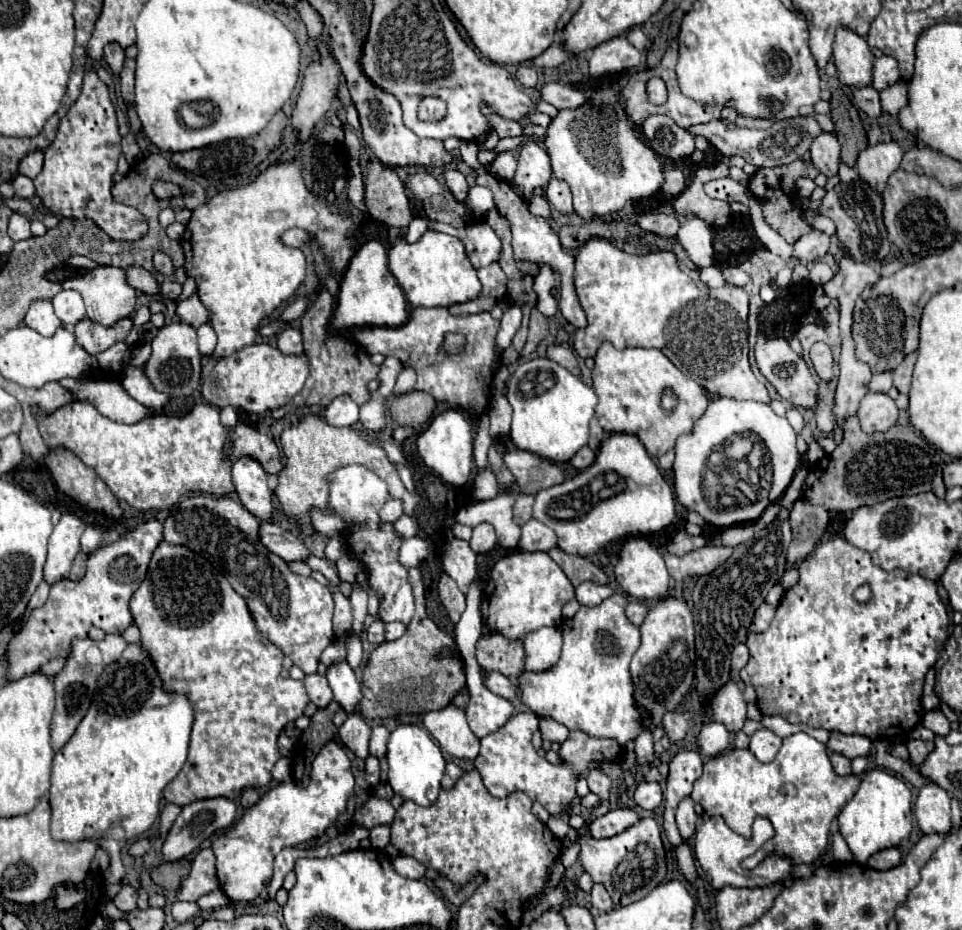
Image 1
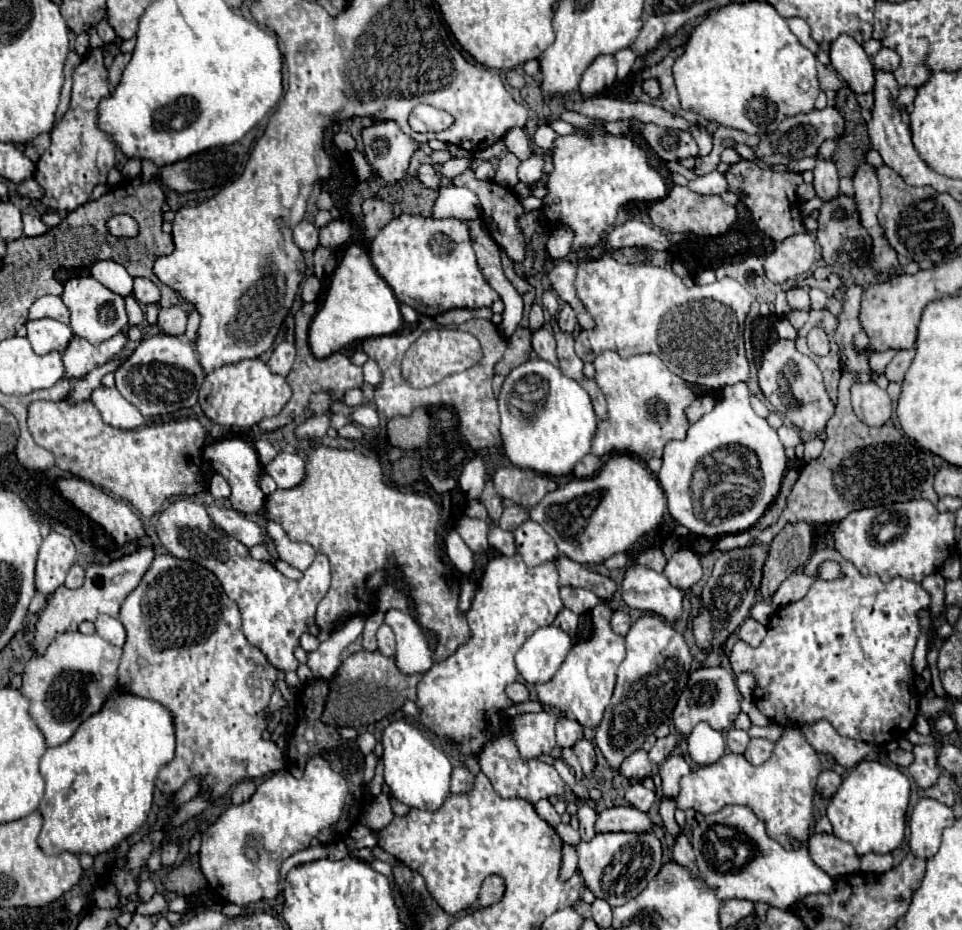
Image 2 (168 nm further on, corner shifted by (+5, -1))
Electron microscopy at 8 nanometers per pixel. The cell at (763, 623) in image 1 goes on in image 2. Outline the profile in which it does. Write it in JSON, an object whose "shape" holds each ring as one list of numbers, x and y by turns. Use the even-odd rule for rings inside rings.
{"shape":[[746,618,744,624,738,630,738,638,744,640,746,644,750,644,750,646,758,646,764,636,766,636,766,626,754,622,752,618]]}

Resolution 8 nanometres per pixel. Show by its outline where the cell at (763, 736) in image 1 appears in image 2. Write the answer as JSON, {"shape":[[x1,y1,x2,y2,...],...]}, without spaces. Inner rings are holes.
{"shape":[[752,738,744,756,750,764,764,764,772,756,772,750,774,750,774,742,764,738]]}

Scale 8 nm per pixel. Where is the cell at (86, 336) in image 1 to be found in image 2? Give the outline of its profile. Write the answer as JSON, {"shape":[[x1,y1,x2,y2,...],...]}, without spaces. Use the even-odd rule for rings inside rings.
{"shape":[[118,334,98,346,74,336,68,344,68,348,62,352,62,362,66,364,64,378,84,378,94,368,112,360,124,348,124,344,126,344,124,334]]}

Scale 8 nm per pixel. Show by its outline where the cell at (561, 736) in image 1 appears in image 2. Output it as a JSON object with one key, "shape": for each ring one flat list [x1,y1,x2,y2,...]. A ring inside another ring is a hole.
{"shape":[[520,554,492,558,478,584,472,606,466,612,470,638,462,646,458,646,452,656,434,664,428,672,424,672,418,682,416,704,420,708,420,722,438,738,456,746,466,756,476,756,484,748,484,744,498,734,512,734,516,748,524,760,536,758,540,754,550,754,552,748,556,746,556,736,554,736,556,716,552,712,538,712,538,714,522,712,516,716,508,716,506,708,510,708,514,702,506,696,506,686,518,680,518,668,514,662,518,648,522,648,526,638,530,638,538,628,550,626,562,608,564,604,558,594,558,572,552,562,532,568,524,564]]}

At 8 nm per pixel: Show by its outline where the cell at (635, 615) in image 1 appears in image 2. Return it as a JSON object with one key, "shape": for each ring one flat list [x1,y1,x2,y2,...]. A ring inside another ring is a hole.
{"shape":[[614,612,612,614,612,620,610,620,610,628,620,634,620,636,626,636,626,632,630,630,630,616,626,612]]}

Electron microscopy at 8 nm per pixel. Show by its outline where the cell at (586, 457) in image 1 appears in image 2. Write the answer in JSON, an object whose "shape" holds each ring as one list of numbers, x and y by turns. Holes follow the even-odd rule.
{"shape":[[594,454,584,456,576,468,574,468,574,478,586,478,586,476,594,476,594,472,598,472,600,468,600,458]]}

